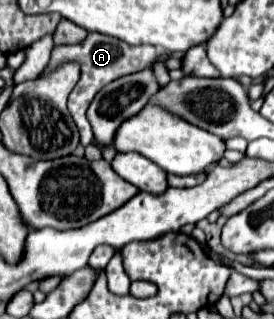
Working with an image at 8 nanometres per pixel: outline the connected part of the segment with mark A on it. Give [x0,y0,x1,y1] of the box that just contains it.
[46,32,156,146]

